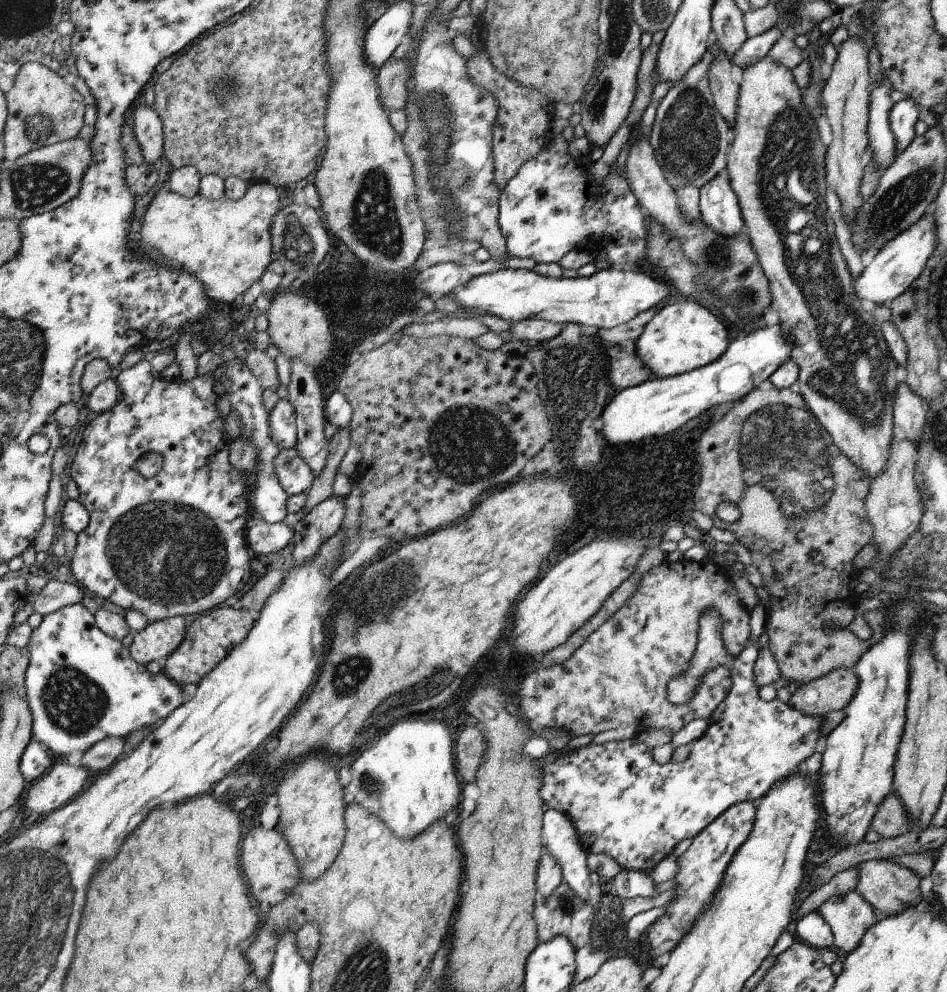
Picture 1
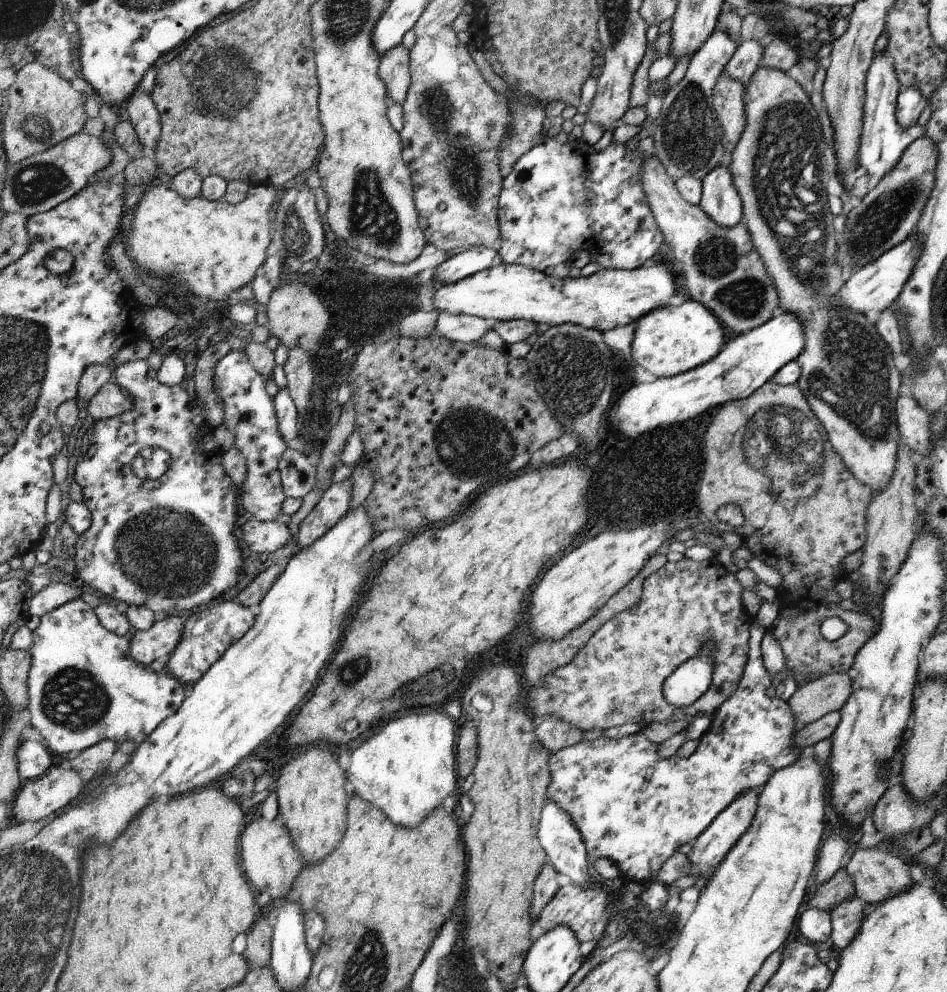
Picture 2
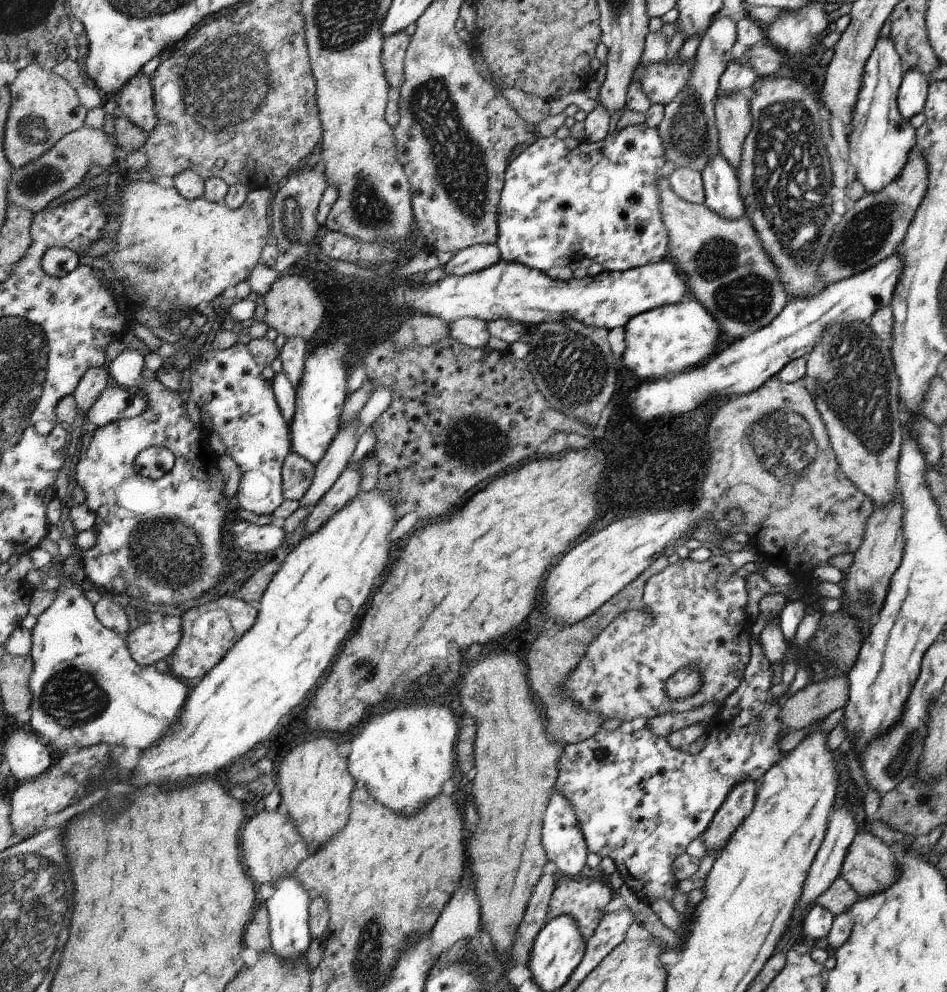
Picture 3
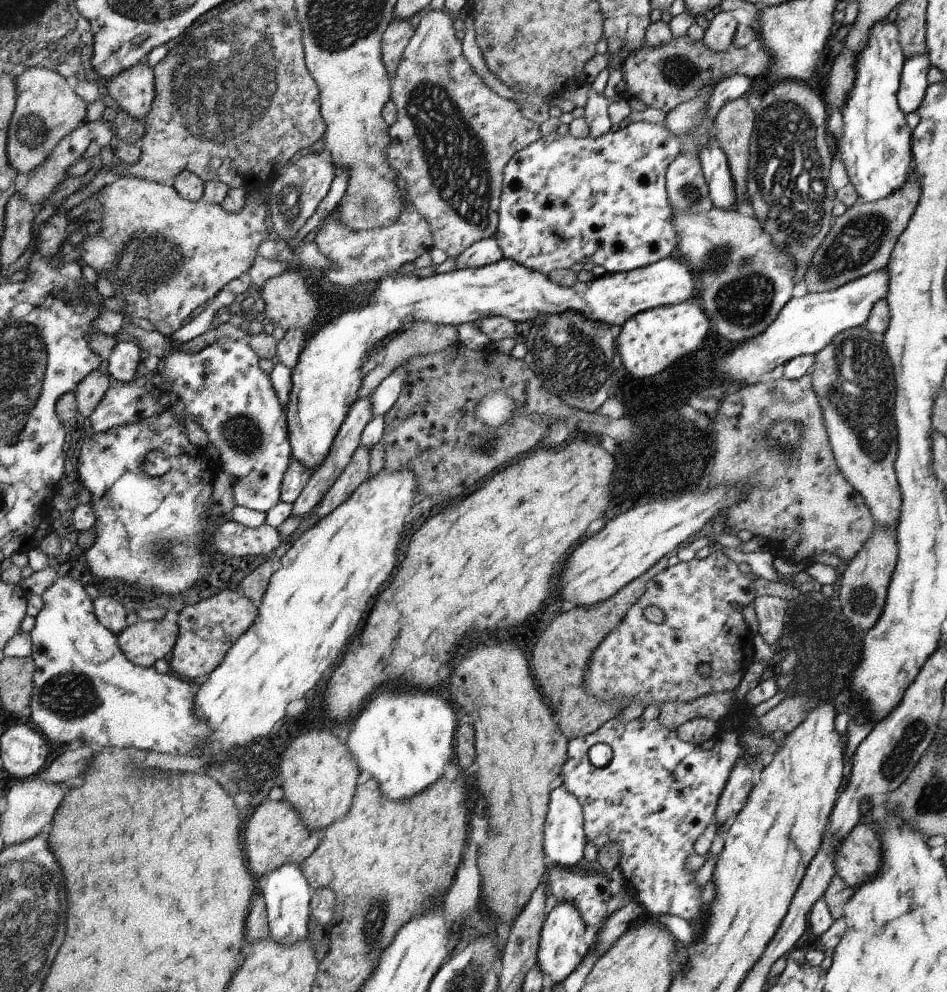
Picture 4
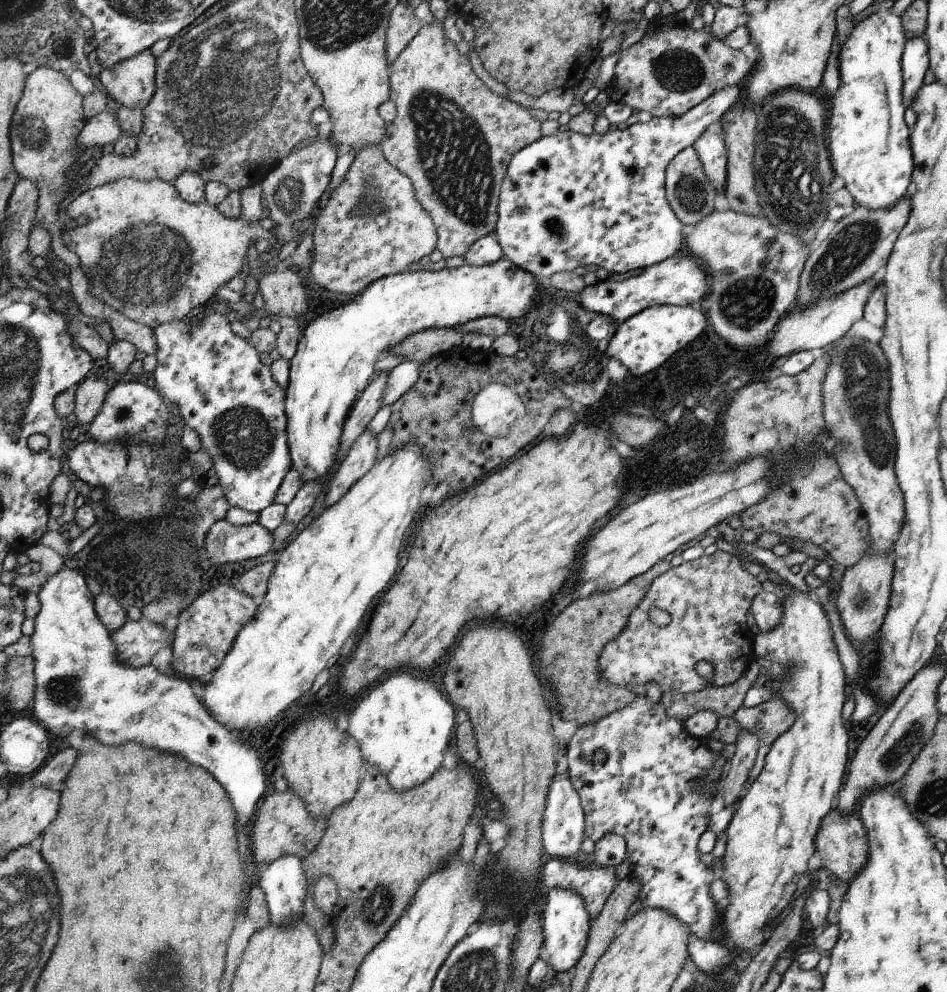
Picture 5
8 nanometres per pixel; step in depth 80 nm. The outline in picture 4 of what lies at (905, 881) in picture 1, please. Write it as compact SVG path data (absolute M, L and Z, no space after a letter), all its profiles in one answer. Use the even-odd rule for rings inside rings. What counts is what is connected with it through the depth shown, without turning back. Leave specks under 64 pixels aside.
M856 824L834 856L837 876L852 889L872 880L882 866L882 848L874 826Z

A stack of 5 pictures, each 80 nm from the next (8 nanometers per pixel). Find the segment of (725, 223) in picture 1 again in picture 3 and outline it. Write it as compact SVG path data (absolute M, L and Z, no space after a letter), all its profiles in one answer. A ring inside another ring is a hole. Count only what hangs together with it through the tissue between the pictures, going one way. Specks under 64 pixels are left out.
M719 153L704 166L701 173L703 179L704 205L724 218L745 217L743 198L738 194L738 180L734 168Z

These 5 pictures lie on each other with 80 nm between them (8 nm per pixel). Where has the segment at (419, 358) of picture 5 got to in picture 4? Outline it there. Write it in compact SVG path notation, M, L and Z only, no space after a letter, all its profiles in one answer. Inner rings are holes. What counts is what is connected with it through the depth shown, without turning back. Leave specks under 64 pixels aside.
M412 322L404 332L398 332L397 336L394 336L388 345L386 346L386 357L384 363L381 366L376 366L368 375L364 378L364 384L360 386L359 398L366 398L376 391L376 388L397 368L398 365L403 365L412 360L412 356L418 356L418 354L432 354L434 352L442 352L450 346L458 343L458 330L454 326L432 324L432 322Z

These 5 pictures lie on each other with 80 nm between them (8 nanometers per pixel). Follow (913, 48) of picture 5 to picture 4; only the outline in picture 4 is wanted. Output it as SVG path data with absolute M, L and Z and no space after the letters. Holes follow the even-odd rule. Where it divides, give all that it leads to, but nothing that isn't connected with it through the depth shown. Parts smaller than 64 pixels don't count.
M916 54L904 62L899 104L904 114L917 112L928 89L927 74L931 68L926 54Z

